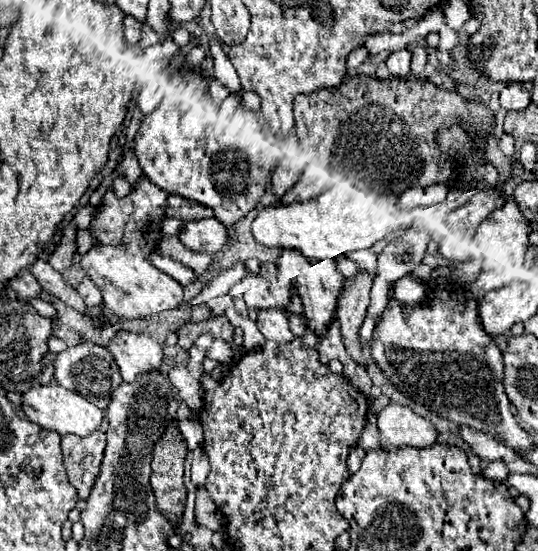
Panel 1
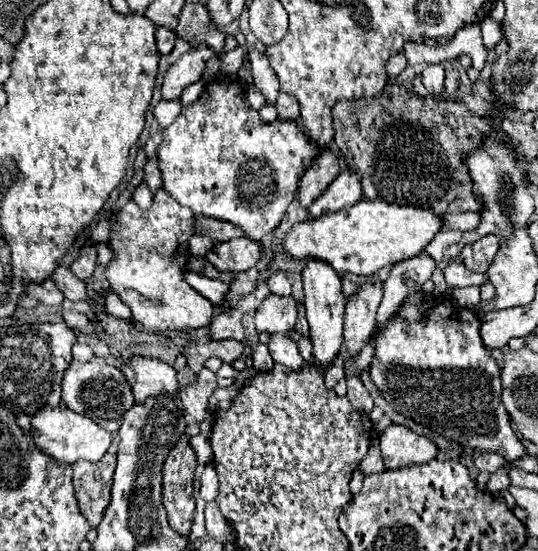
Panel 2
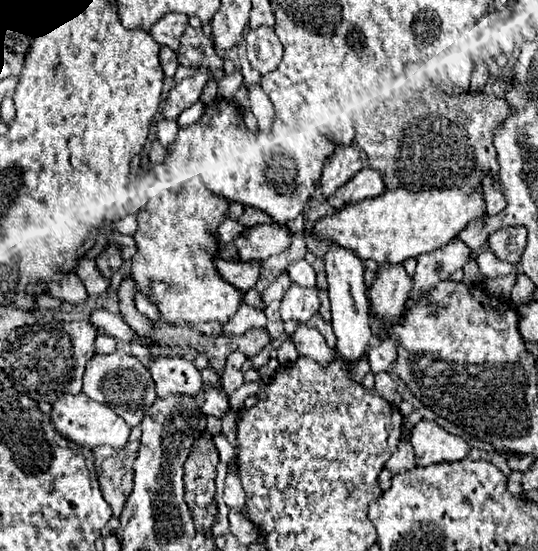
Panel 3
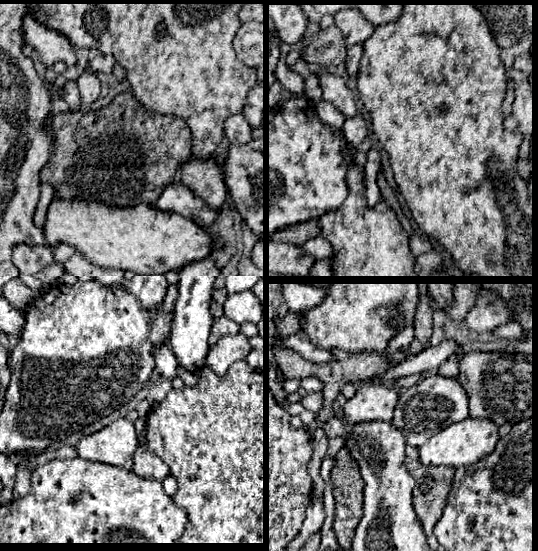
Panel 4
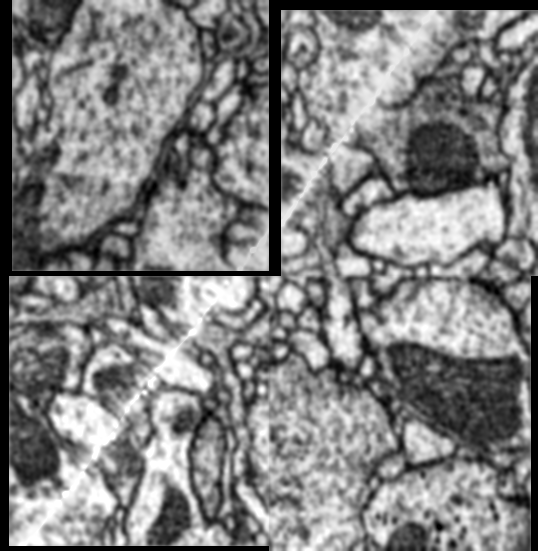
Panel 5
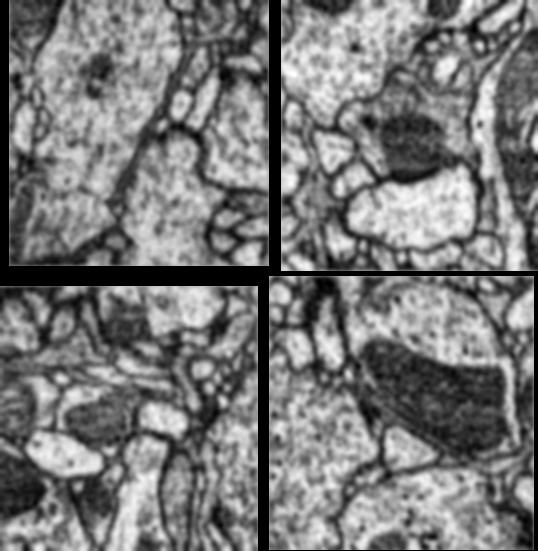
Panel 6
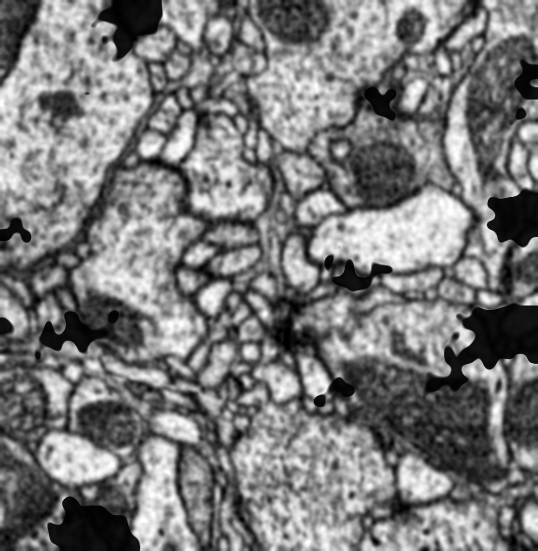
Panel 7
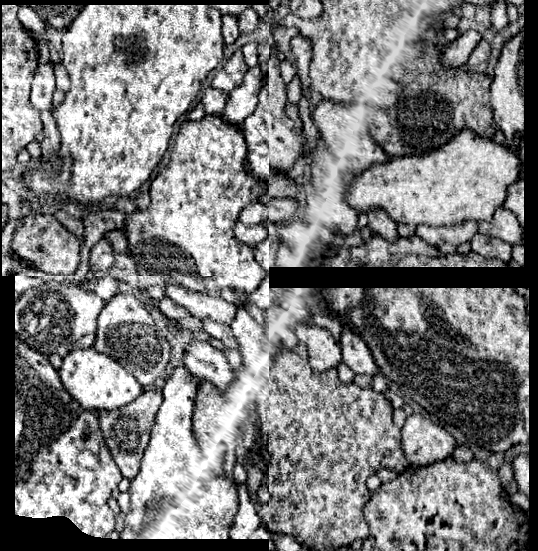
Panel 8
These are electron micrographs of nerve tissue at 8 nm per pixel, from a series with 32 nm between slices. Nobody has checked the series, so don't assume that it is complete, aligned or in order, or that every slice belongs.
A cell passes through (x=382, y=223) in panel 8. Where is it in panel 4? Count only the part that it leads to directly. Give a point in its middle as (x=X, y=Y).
(x=148, y=285)

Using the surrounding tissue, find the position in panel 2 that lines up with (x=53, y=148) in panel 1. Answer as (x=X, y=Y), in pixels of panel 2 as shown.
(x=70, y=160)

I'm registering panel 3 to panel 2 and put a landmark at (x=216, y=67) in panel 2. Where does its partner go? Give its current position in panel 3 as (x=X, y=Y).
(x=214, y=91)

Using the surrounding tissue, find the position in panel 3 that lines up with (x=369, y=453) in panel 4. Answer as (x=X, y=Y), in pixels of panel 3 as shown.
(x=179, y=434)

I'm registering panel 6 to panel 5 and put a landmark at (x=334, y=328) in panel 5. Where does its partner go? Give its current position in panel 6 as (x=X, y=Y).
(x=320, y=323)

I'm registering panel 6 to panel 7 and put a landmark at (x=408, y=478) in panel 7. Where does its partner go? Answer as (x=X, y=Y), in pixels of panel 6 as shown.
(x=393, y=449)

